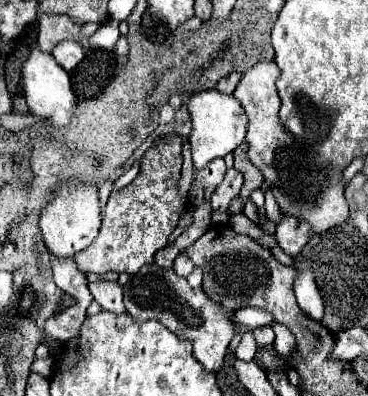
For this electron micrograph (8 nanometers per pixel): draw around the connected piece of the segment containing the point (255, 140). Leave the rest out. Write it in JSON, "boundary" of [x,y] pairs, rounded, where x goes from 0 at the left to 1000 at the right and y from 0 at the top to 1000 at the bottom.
{"boundary":[[[707,157],[658,192],[652,212],[636,227],[641,253],[663,268],[674,293],[674,333],[663,348],[663,359],[674,364],[674,399],[712,434],[755,525],[772,540],[793,540],[799,551],[837,561],[848,591],[875,591],[951,556],[946,515],[935,505],[929,429],[908,424],[848,384],[832,384],[810,364],[810,354],[783,338],[783,328],[772,328],[755,288],[761,247],[745,212],[755,192],[761,177],[750,157]]]}

